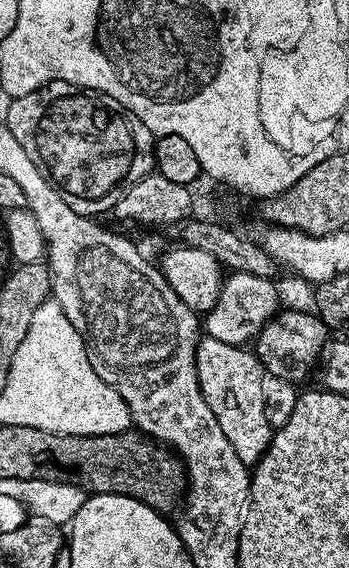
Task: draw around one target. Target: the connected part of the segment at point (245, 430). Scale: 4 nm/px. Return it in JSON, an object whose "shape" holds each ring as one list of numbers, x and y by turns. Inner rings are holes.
{"shape":[[205,335,200,338,195,349,195,368,199,388,209,409,213,409,213,417,217,417,217,425,221,425,221,433,229,437,229,445,233,445,233,450,236,451,237,457,241,457,243,463,248,465,258,463,260,457,267,452,273,434,271,422,265,413,265,393,263,392,265,372,259,356,244,346,223,343]]}

